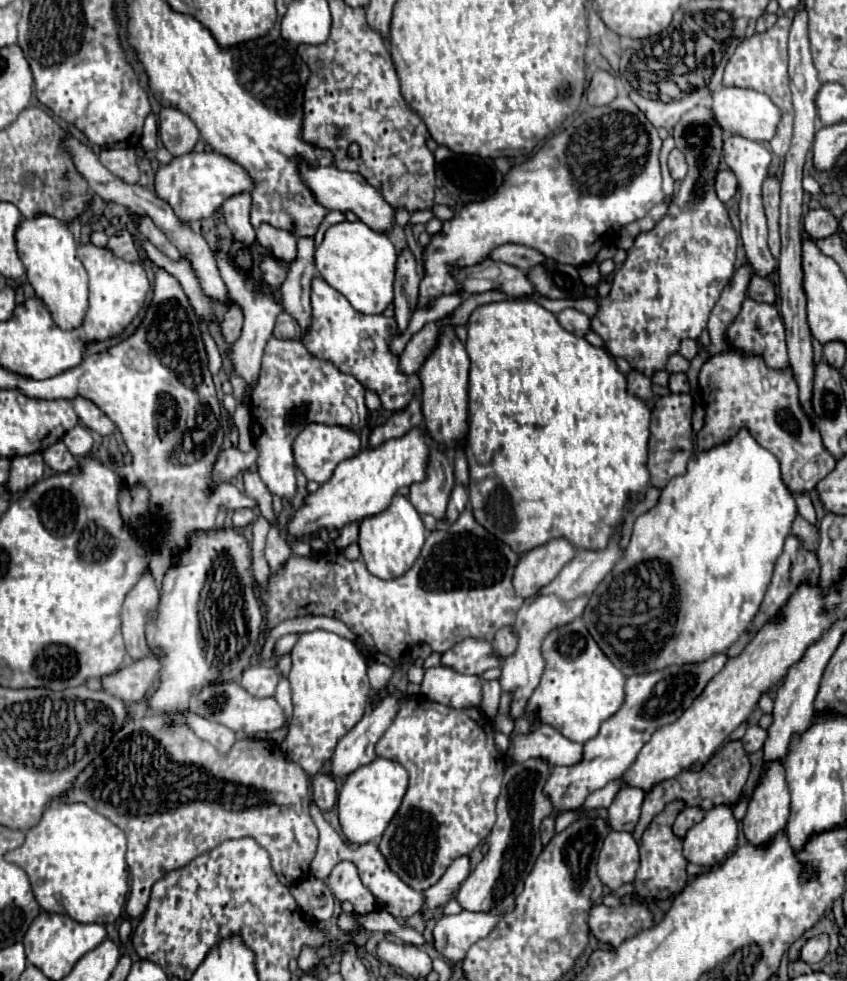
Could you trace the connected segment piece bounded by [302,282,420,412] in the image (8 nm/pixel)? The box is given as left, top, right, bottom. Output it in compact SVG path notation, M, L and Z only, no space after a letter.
M320 282L318 286L312 286L312 330L302 338L302 342L306 344L308 352L320 360L328 360L332 362L340 372L344 374L352 374L366 390L372 390L380 396L382 406L386 410L398 412L404 410L404 406L408 406L408 402L412 398L418 396L420 390L420 378L418 374L404 374L398 372L398 356L394 356L394 352L390 350L390 342L392 336L398 334L398 326L394 318L386 318L386 316L364 316L358 314L350 302L346 298L340 298L340 292L332 290L326 282Z

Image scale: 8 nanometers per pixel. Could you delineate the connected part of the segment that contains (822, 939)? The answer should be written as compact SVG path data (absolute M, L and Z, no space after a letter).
M818 934L818 936L812 936L806 940L806 944L800 948L800 960L806 962L806 964L816 964L820 962L826 952L828 952L828 946L830 946L830 940L826 934Z

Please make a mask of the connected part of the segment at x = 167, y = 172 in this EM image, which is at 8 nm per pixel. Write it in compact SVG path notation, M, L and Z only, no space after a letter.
M190 152L180 158L174 158L166 166L160 166L160 170L156 172L156 194L164 198L184 222L212 216L224 204L224 200L242 192L250 192L254 190L254 186L254 180L240 164L218 152Z

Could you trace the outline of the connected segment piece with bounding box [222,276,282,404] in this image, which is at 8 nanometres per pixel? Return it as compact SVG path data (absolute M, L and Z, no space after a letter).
M222 276L230 298L242 306L244 310L244 328L240 338L236 340L236 344L232 346L232 370L244 378L246 382L246 398L244 404L250 402L250 392L254 388L254 384L258 382L258 374L260 374L260 362L262 362L262 354L264 354L264 346L268 344L268 340L272 338L272 328L276 322L276 316L282 312L282 306L278 302L272 302L272 298L268 298L268 294L256 294L256 290L252 290L252 282L248 282L248 278L244 276Z

